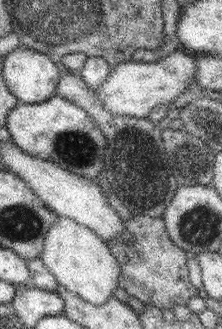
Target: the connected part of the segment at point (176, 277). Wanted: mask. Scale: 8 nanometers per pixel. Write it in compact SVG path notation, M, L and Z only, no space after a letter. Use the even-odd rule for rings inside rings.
M137 214L123 223L126 225L122 234L107 241L121 266L118 286L129 296L161 310L173 310L175 305L186 305L192 297L198 296L199 290L193 287L189 279L187 266L190 261L185 255L186 251L171 241L163 218Z

